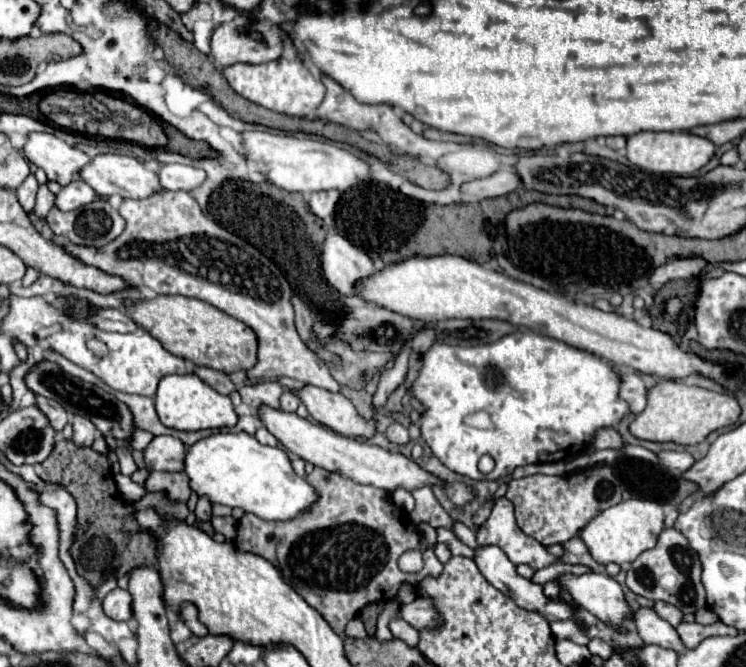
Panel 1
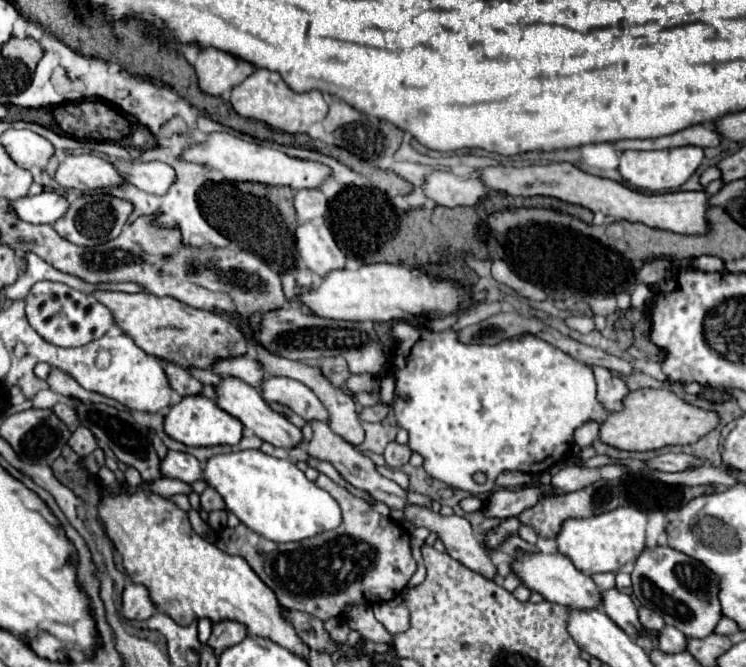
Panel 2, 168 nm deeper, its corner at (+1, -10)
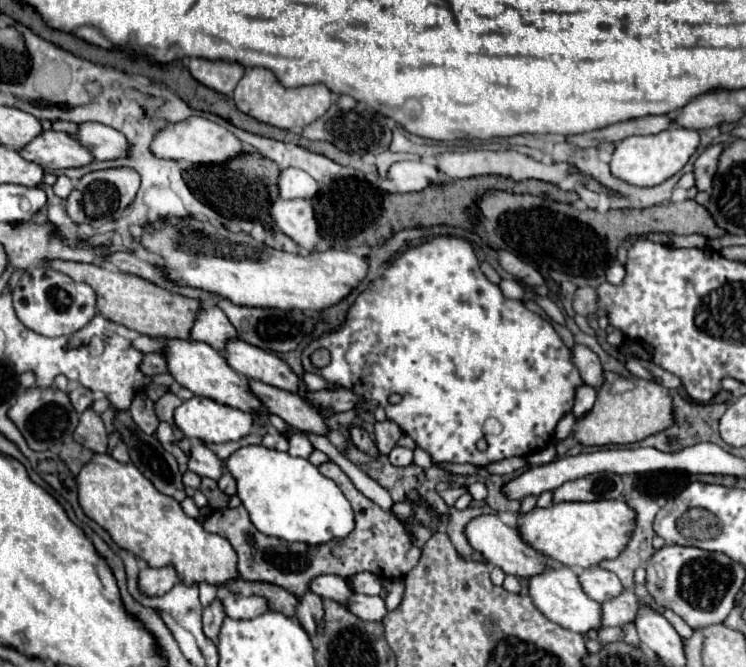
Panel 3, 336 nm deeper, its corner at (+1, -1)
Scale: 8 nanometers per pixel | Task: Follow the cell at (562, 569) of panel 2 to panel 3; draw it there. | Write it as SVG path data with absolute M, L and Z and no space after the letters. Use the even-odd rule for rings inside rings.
M481 515L481 517L473 519L467 525L465 533L467 533L467 539L469 539L471 547L475 551L481 551L487 557L489 563L501 567L505 573L515 575L519 579L541 575L545 571L545 567L549 565L549 557L545 557L541 551L537 551L535 547L531 547L529 543L525 543L521 539L519 529L505 525L497 515Z

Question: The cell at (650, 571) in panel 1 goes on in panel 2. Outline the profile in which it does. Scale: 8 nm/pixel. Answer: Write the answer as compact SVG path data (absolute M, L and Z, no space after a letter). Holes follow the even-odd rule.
M669 546L649 548L637 558L631 578L633 592L641 606L655 610L665 624L679 628L689 638L705 638L713 634L717 622L723 618L717 596L717 576L713 576L713 572L709 572L709 568L705 568L699 560L693 560L683 552Z

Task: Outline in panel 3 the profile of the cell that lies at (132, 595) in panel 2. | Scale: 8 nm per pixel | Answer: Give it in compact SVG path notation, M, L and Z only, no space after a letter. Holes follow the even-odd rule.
M143 567L139 571L139 591L147 597L159 597L165 595L175 583L177 583L177 573L173 567L163 567L163 569L151 569Z

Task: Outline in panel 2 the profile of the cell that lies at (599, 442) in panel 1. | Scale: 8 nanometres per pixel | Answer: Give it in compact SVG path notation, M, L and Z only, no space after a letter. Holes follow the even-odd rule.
M589 420L585 422L581 428L577 428L575 436L573 436L573 442L579 446L579 448L585 448L585 446L591 446L595 440L597 440L597 432L599 432L599 424L595 420Z

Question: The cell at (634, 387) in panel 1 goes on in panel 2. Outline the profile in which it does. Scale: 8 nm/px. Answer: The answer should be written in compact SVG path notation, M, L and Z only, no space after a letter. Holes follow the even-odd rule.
M591 366L591 370L593 370L595 380L597 380L597 400L601 402L601 406L607 412L621 410L621 402L623 402L625 394L629 392L625 382L619 376L613 376L607 368Z

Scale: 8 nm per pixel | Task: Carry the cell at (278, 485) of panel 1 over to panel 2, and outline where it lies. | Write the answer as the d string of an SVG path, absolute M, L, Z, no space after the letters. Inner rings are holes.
M241 450L213 456L203 472L209 486L223 496L231 510L247 528L273 542L299 542L341 524L339 504L307 480L305 474L291 462L263 454L261 450Z

